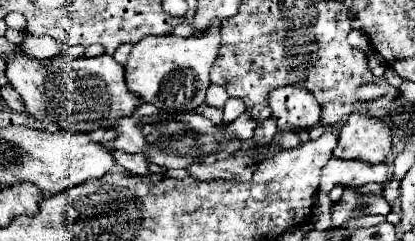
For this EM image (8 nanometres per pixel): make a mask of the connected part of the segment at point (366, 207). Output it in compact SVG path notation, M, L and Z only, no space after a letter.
M345 187L345 193L339 201L331 205L331 221L333 225L343 225L349 219L357 219L363 215L387 215L391 211L385 197L363 195L353 187Z

